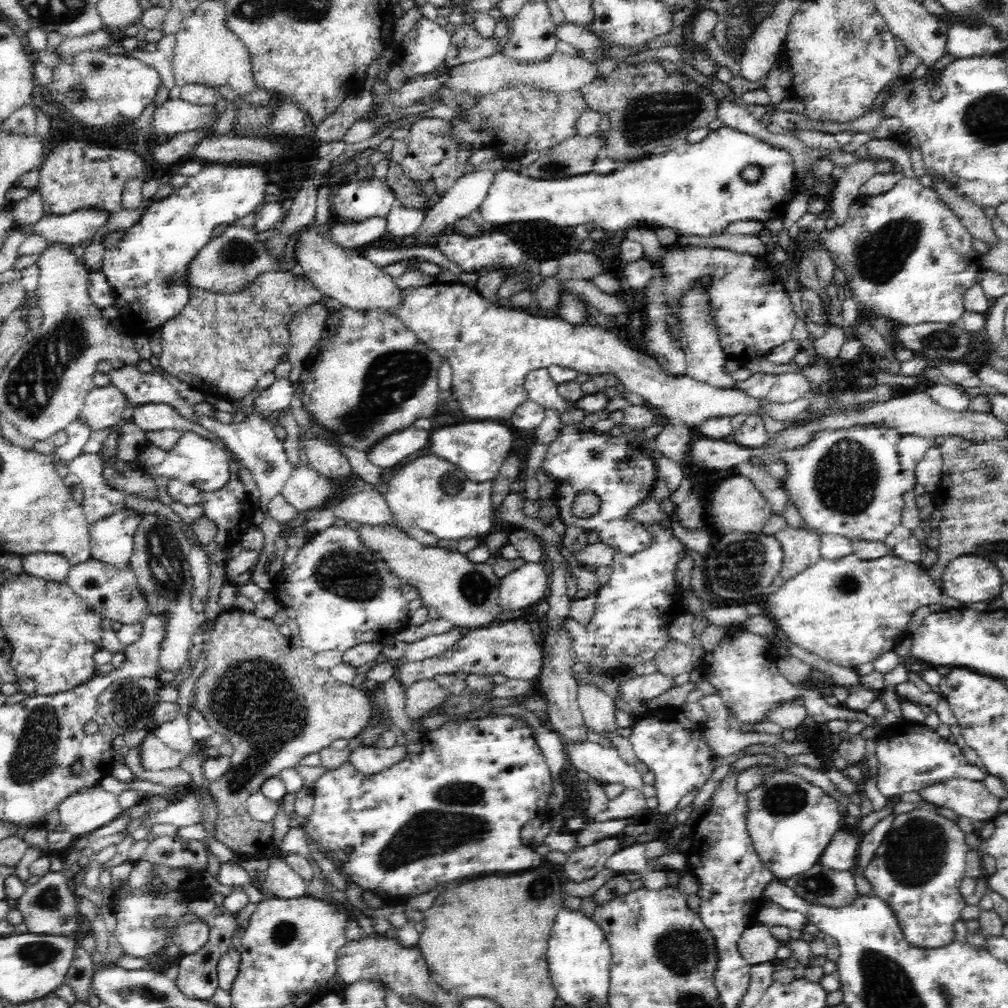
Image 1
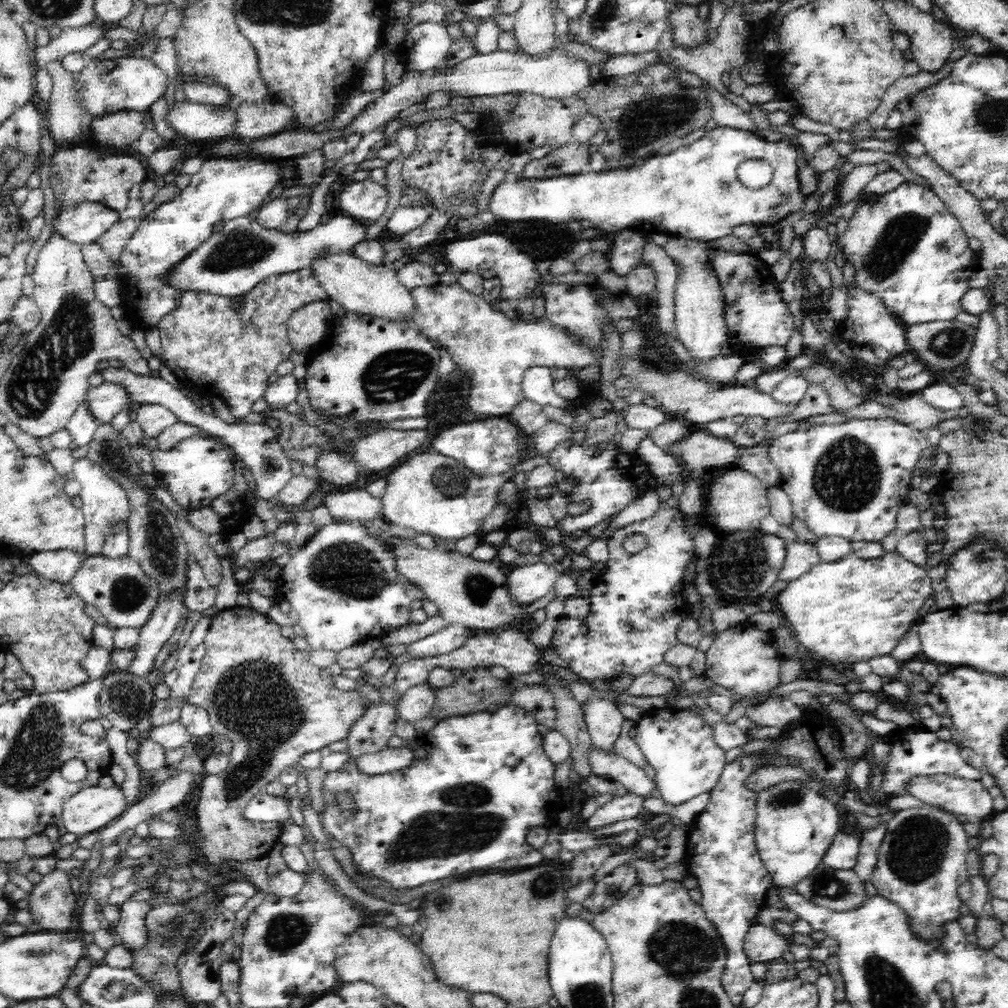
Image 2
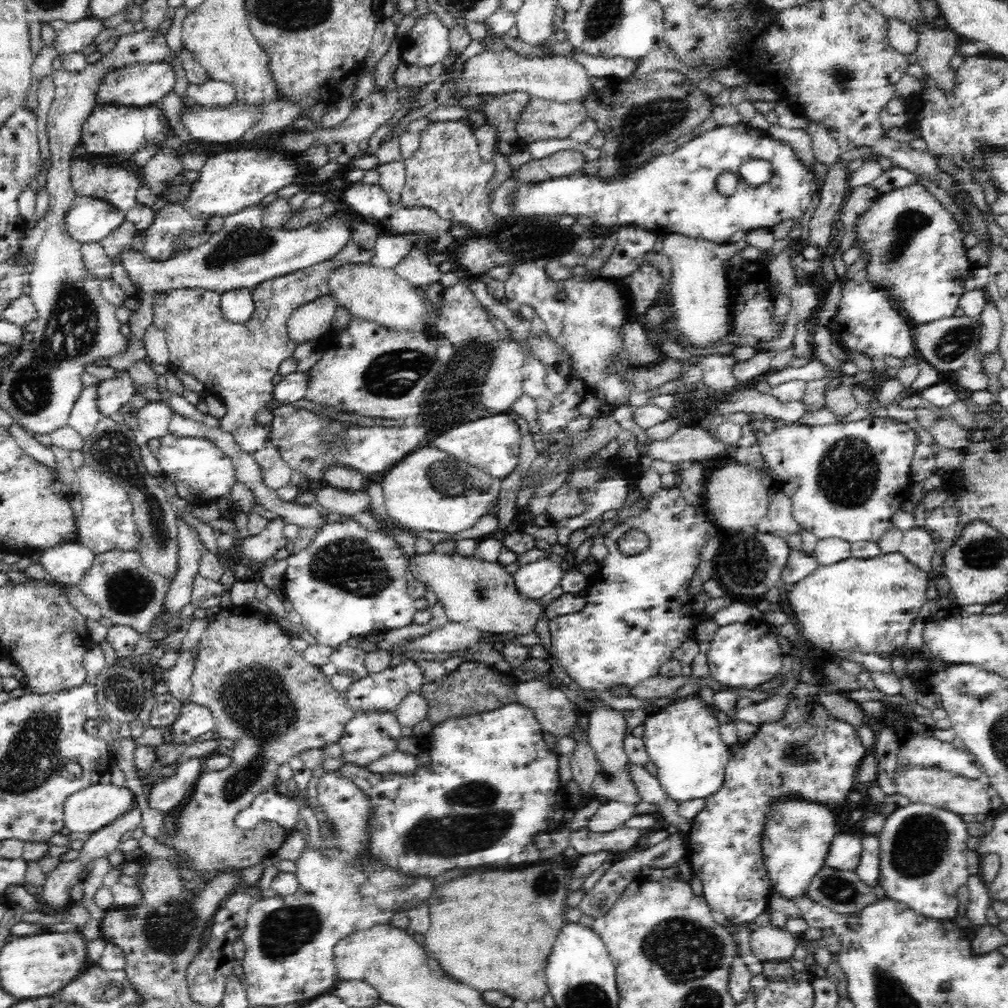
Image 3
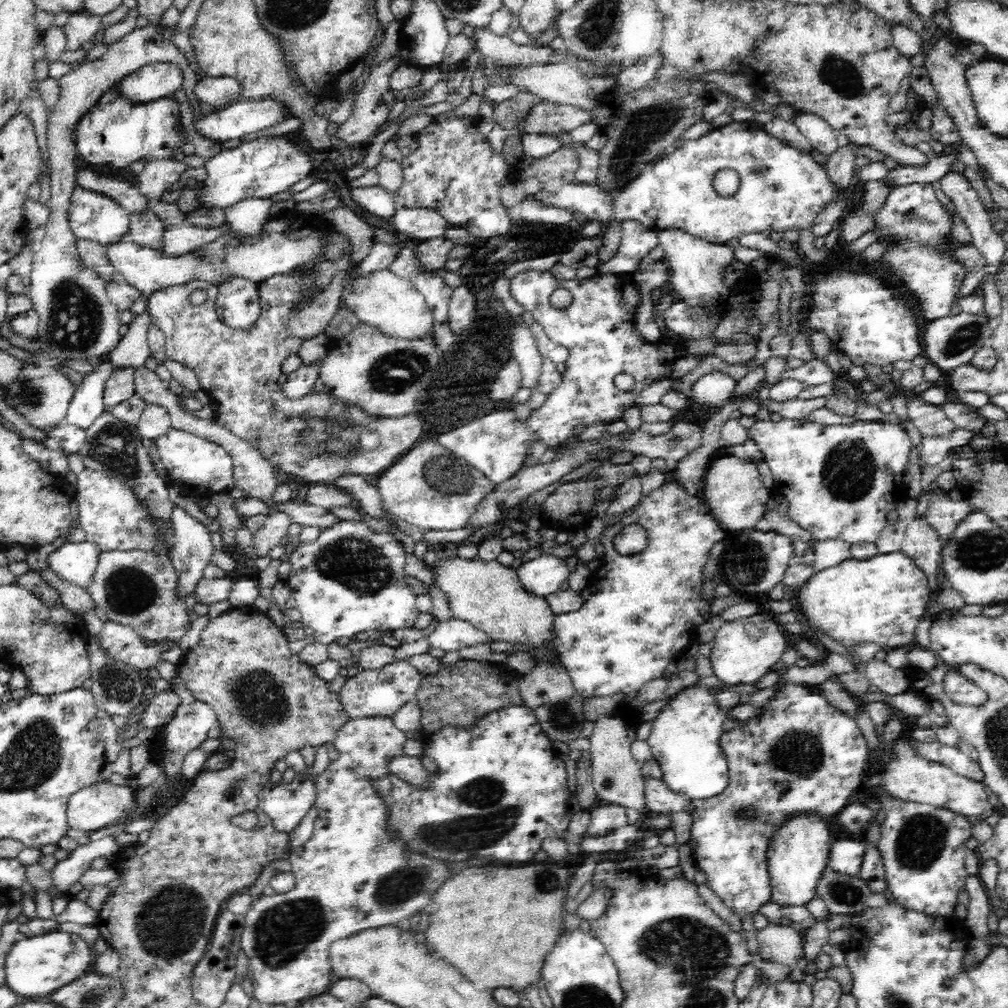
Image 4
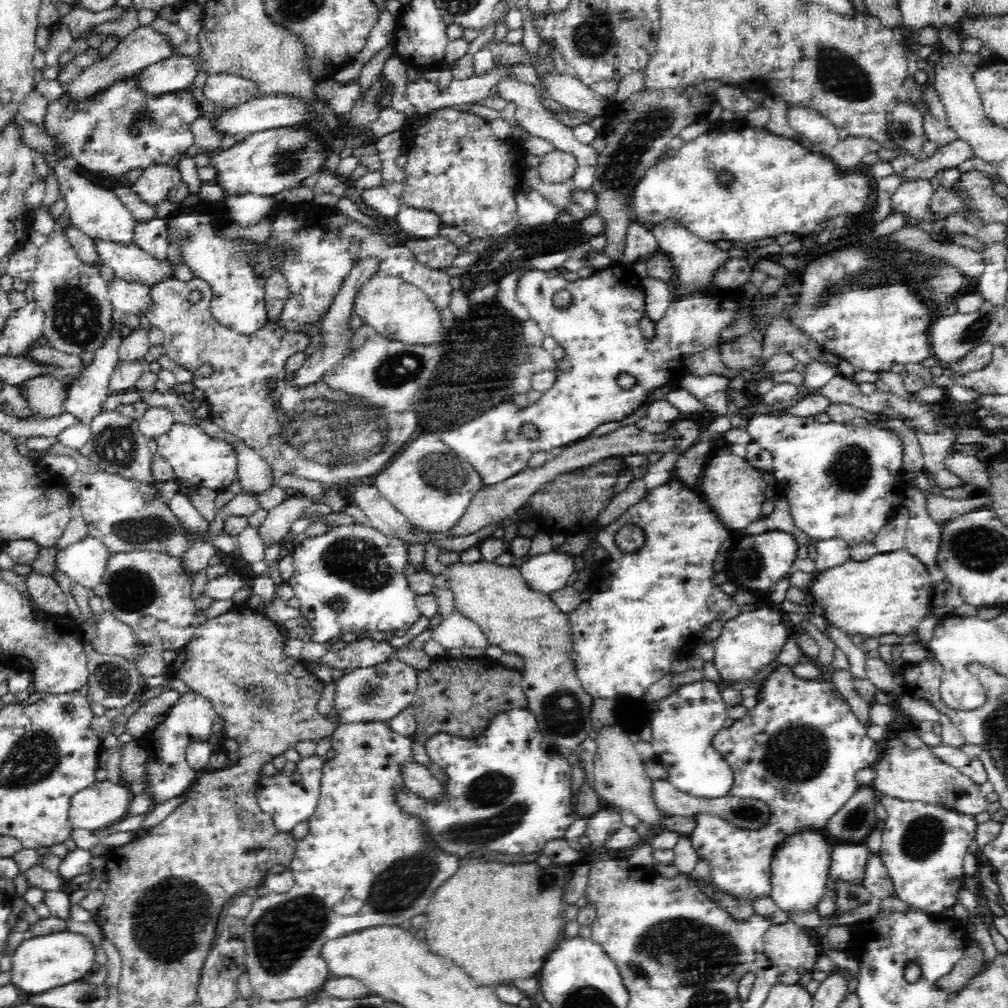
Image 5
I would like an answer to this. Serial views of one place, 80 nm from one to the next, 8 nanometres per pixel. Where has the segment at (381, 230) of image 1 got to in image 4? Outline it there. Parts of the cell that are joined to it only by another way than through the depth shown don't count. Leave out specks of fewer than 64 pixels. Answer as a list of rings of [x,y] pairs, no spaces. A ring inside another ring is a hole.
[[[248,198],[244,202],[238,202],[236,206],[230,206],[224,212],[226,222],[231,225],[231,232],[218,238],[214,243],[202,246],[198,252],[168,257],[129,241],[117,241],[108,245],[106,257],[115,268],[117,278],[135,286],[146,300],[157,290],[192,281],[206,281],[218,286],[220,281],[238,275],[260,284],[275,274],[286,274],[298,265],[318,260],[326,246],[326,237],[311,230],[309,225],[290,235],[286,235],[286,232],[262,231],[273,204],[270,198]],[[147,306],[142,315],[135,316],[135,320],[129,325],[130,330],[121,336],[119,345],[111,350],[110,361],[114,368],[140,367],[150,358],[147,332],[151,324]]]

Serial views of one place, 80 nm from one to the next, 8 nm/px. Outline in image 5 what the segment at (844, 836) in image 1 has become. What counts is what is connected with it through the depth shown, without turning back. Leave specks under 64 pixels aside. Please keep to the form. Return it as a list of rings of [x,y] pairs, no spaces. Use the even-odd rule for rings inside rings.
[[[844,842],[833,846],[829,876],[834,880],[861,884],[870,854],[864,842]]]

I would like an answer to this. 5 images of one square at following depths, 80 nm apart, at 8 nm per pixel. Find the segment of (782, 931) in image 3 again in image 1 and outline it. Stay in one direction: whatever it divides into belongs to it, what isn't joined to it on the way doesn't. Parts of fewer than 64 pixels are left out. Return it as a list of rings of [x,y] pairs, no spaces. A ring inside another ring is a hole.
[[[753,923],[744,930],[737,948],[744,960],[755,965],[774,960],[780,945],[780,942],[771,934],[769,927]]]

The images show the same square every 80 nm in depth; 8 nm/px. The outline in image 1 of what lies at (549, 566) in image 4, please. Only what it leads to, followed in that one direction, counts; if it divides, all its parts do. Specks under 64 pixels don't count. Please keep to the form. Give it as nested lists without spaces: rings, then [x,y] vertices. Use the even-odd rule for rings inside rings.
[[[545,561],[526,562],[501,578],[496,604],[500,610],[534,608],[548,596],[550,580]]]

